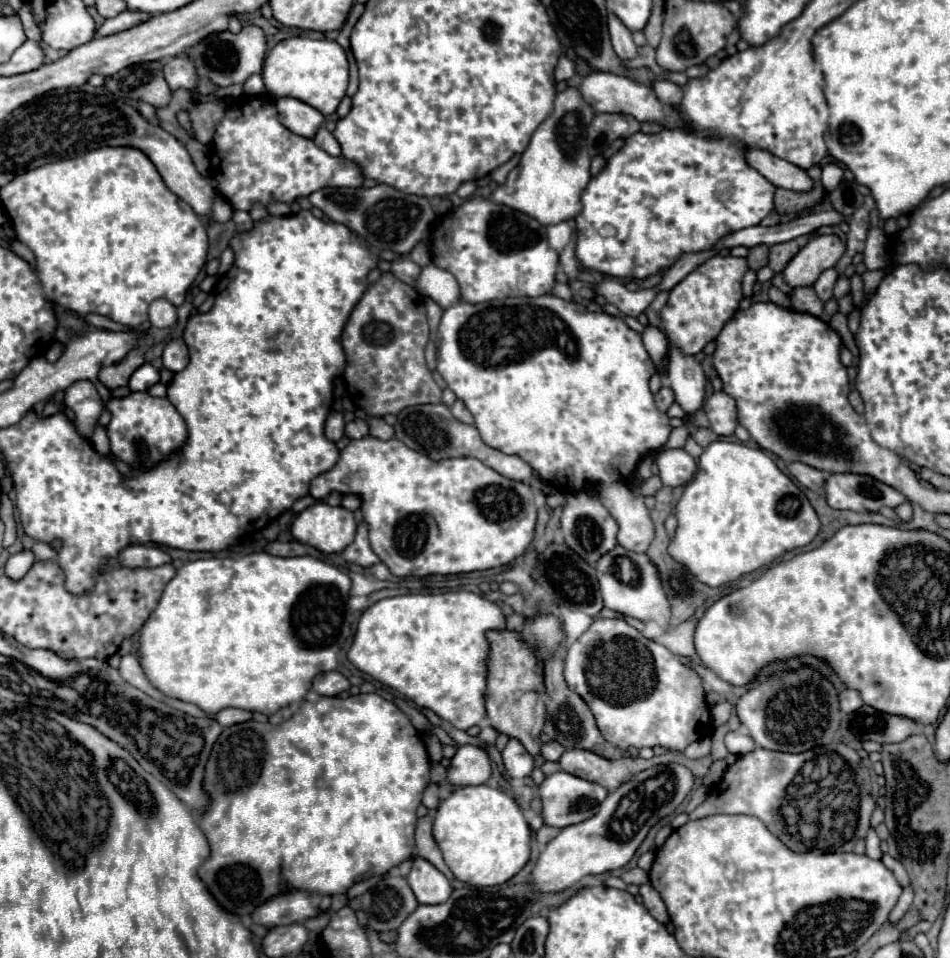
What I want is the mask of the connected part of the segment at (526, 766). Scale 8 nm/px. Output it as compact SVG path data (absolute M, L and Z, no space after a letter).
M509 739L509 743L503 749L501 757L503 757L507 773L513 779L523 779L533 769L533 757L525 751L525 747L521 745L521 741L517 741L517 739Z

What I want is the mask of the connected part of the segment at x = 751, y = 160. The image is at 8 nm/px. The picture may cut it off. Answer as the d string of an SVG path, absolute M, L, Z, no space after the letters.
M749 147L745 151L745 155L747 155L745 157L747 165L753 167L755 171L759 171L775 187L793 189L793 191L809 191L813 185L813 181L801 167L797 167L785 159L779 159L769 151Z

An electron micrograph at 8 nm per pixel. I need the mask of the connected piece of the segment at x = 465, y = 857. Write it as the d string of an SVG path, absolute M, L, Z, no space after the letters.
M489 785L461 787L441 801L433 837L445 863L459 881L475 887L493 887L517 875L531 855L531 829L515 799Z

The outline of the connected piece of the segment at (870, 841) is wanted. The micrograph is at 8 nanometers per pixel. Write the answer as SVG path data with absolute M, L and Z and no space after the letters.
M871 829L869 831L869 837L867 837L867 855L871 857L871 859L881 859L881 849L879 849L879 837L875 835L875 831Z

